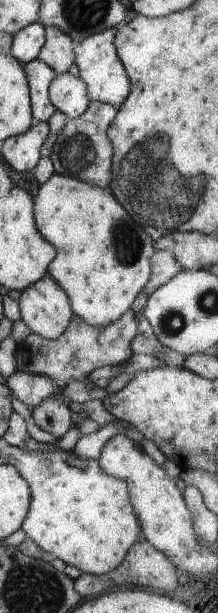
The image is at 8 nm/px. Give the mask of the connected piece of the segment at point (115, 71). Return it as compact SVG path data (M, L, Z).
M113 27L77 42L76 66L78 67L78 76L89 88L91 102L99 101L105 104L116 105L119 108L122 102L128 98L131 83L122 62L117 56L117 34L118 29Z

